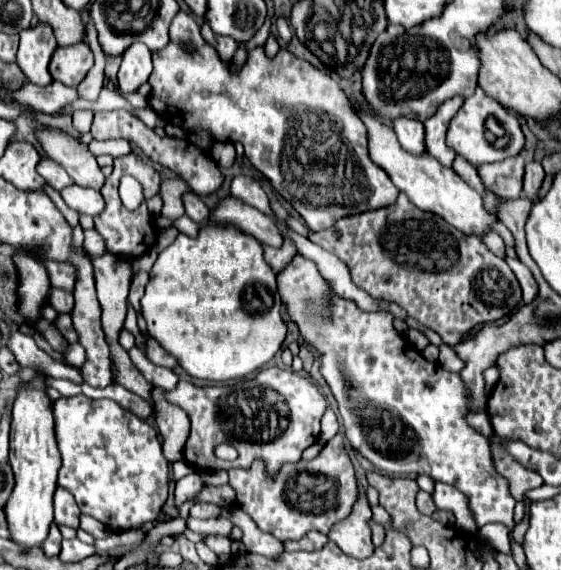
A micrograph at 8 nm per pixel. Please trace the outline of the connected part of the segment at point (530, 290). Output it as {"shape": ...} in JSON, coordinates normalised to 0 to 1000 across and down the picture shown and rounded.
{"shape":[[[904,449],[900,456],[904,456],[907,470],[918,477],[925,498],[929,498],[929,509],[932,509],[932,530],[947,530],[947,526],[954,523],[954,516],[957,516],[957,498],[954,498],[954,491],[950,491],[943,470],[932,467],[922,453],[907,453],[907,449]]]}

